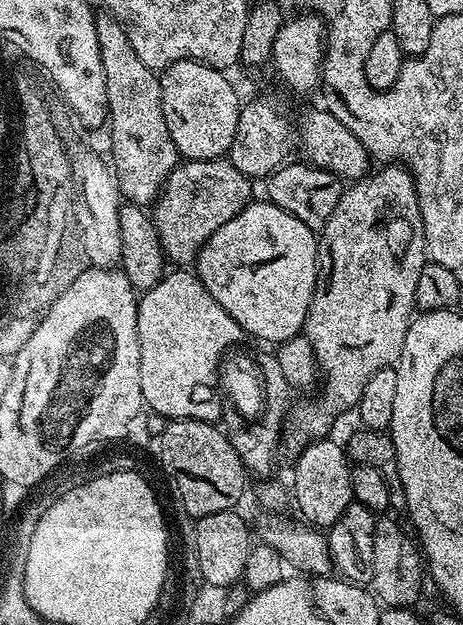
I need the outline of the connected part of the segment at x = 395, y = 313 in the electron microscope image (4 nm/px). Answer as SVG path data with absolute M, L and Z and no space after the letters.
M387 163L379 168L383 169L376 173L368 172L344 188L337 207L333 207L333 215L329 215L317 237L319 275L315 279L315 290L303 324L302 336L311 345L321 374L321 385L323 381L323 390L316 401L307 401L297 406L295 414L293 409L286 418L281 430L281 445L292 455L302 453L312 441L326 438L335 417L341 416L346 409L354 410L358 406L361 391L365 391L369 379L373 379L377 371L398 361L417 307L415 291L417 278L421 276L421 267L425 263L425 242L415 180L398 164Z

